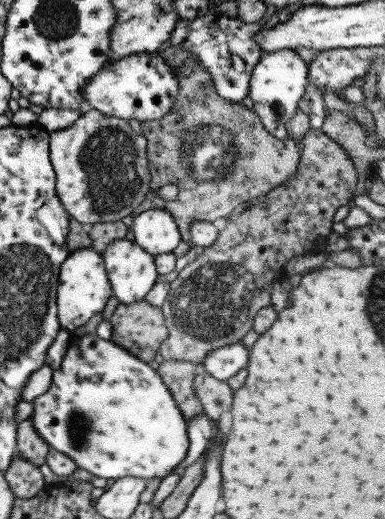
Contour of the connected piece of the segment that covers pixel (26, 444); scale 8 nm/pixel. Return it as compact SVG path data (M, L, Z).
M25 419L19 423L17 429L17 453L21 454L25 461L41 467L47 461L47 454L51 449L35 431L31 419Z

